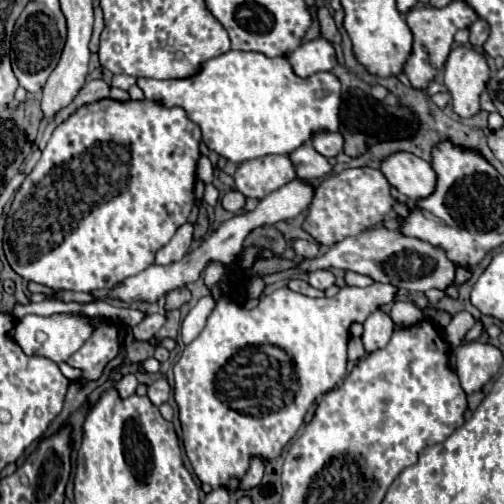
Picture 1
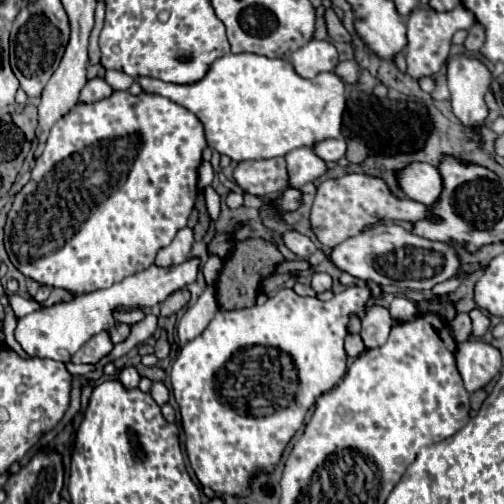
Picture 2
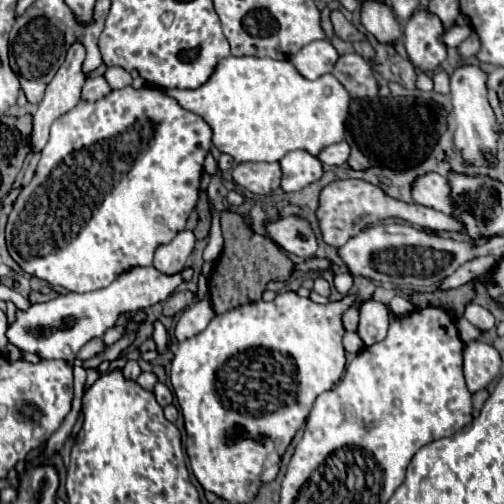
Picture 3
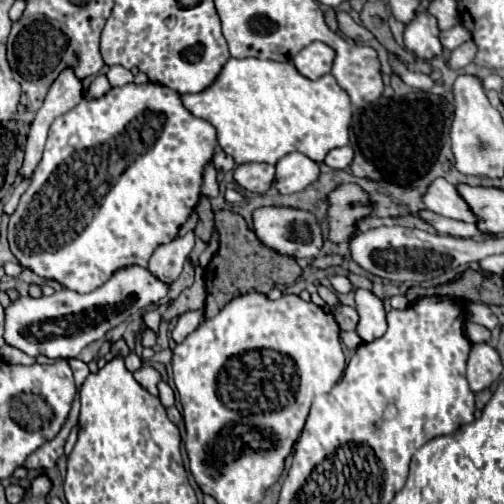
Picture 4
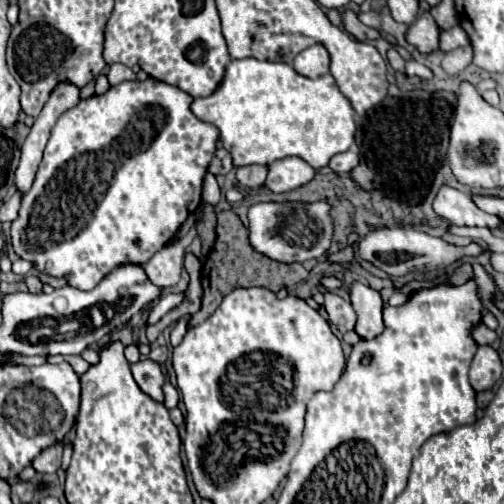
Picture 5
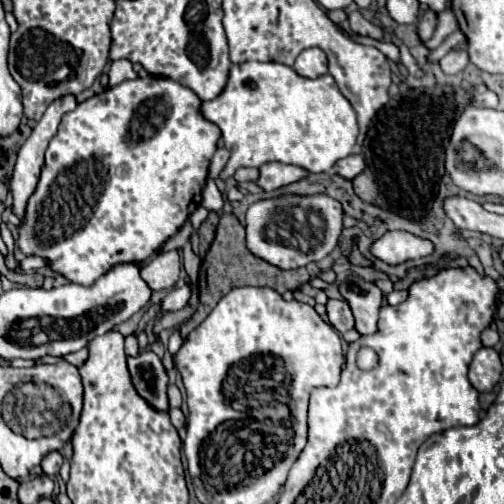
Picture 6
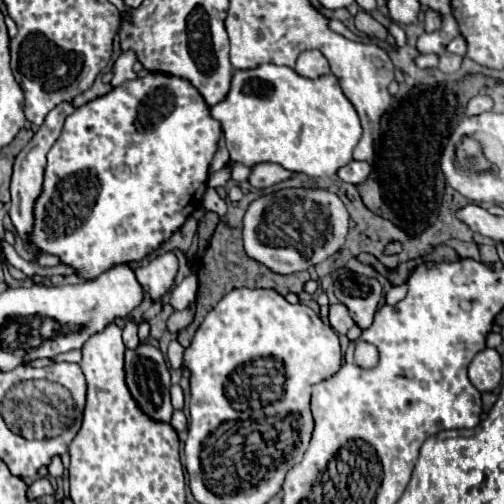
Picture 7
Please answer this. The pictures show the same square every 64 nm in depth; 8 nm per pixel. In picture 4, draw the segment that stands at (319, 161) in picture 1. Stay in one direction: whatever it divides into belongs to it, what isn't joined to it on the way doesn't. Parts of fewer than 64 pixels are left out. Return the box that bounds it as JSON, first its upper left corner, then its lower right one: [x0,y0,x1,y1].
[274,152,320,194]

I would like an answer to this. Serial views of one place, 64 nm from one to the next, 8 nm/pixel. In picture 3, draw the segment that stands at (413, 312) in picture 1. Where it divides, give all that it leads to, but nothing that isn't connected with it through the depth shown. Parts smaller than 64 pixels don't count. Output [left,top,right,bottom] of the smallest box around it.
[388,296,414,316]

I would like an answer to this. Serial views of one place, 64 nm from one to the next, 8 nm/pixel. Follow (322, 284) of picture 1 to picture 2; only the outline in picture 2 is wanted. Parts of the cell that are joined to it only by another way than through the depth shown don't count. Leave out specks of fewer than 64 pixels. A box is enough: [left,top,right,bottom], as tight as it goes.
[312,272,332,292]

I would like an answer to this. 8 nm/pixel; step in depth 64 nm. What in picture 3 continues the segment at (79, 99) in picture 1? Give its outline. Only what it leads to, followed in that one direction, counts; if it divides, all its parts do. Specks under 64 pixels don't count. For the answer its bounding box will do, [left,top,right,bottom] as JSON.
[82,76,112,102]

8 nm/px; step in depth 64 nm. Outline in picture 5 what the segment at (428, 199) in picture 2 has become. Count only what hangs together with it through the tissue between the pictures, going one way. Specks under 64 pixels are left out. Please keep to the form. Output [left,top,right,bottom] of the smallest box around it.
[432,186,502,228]

